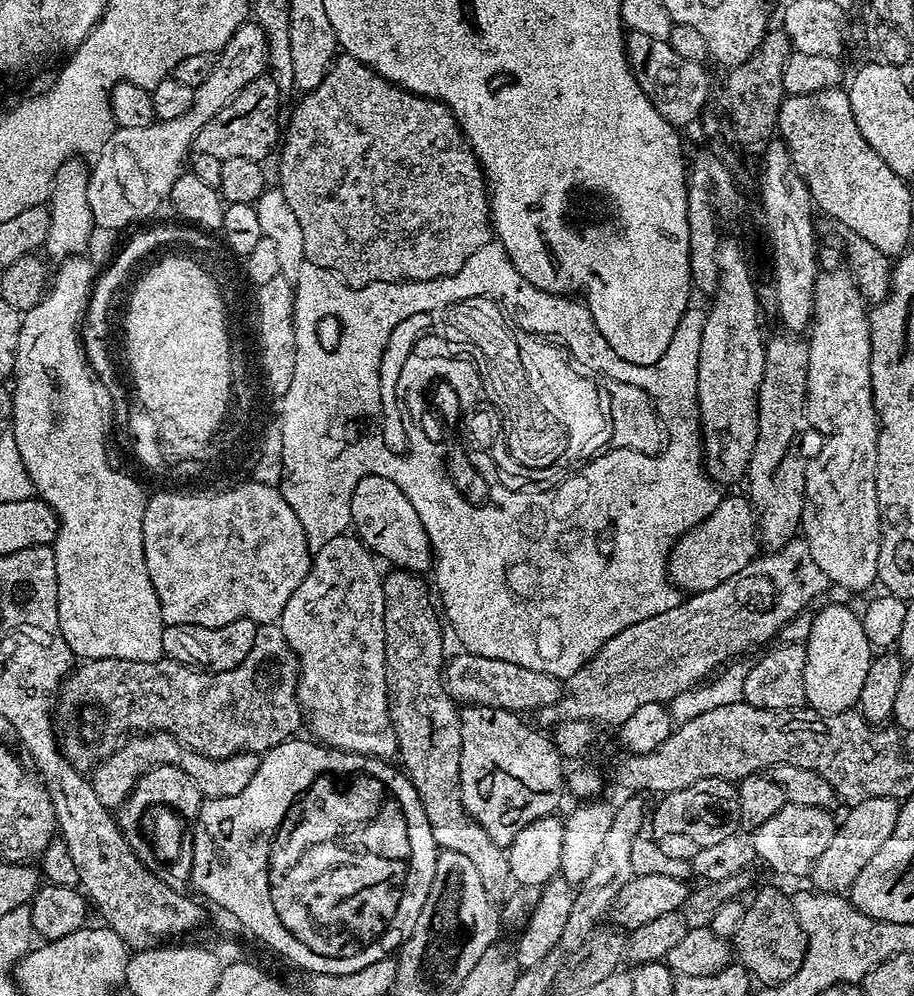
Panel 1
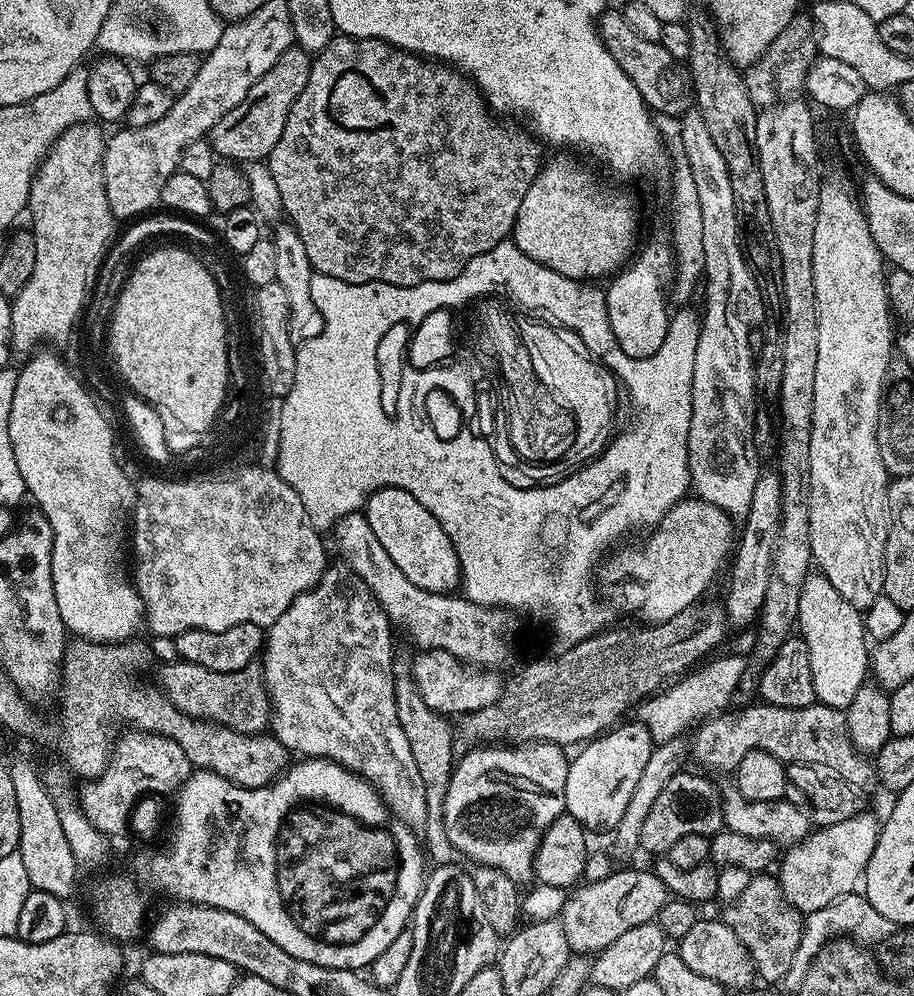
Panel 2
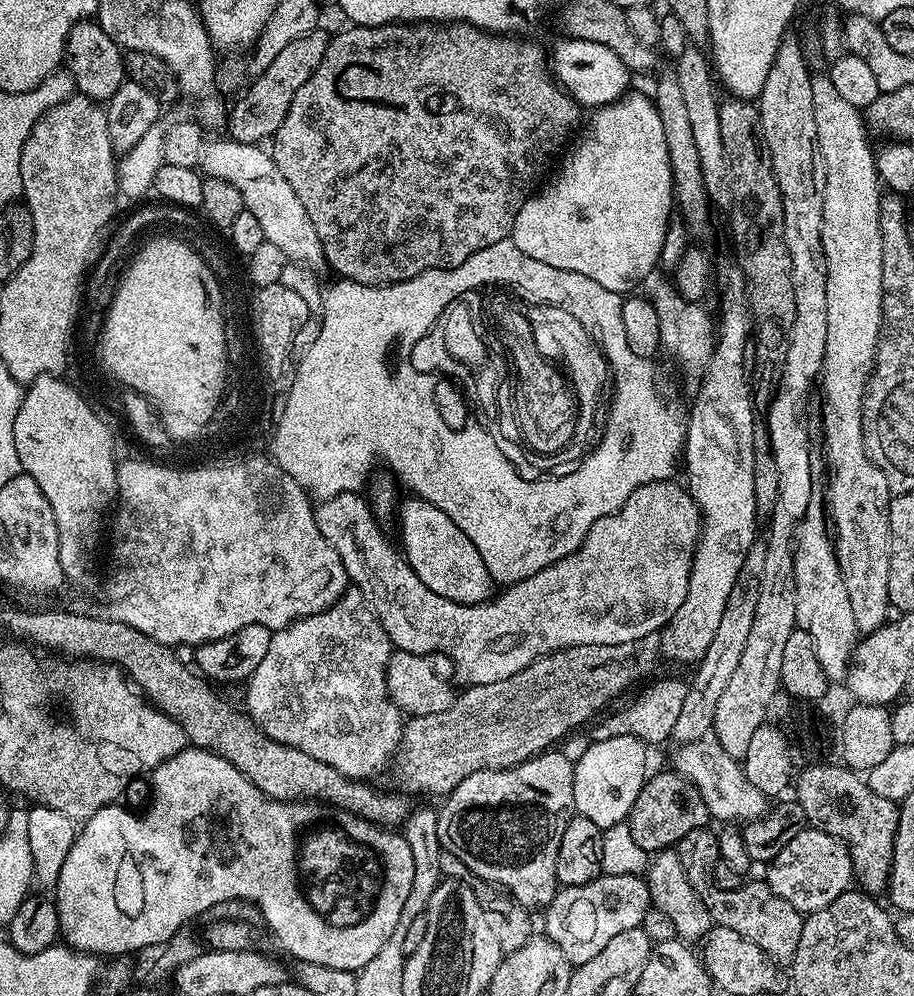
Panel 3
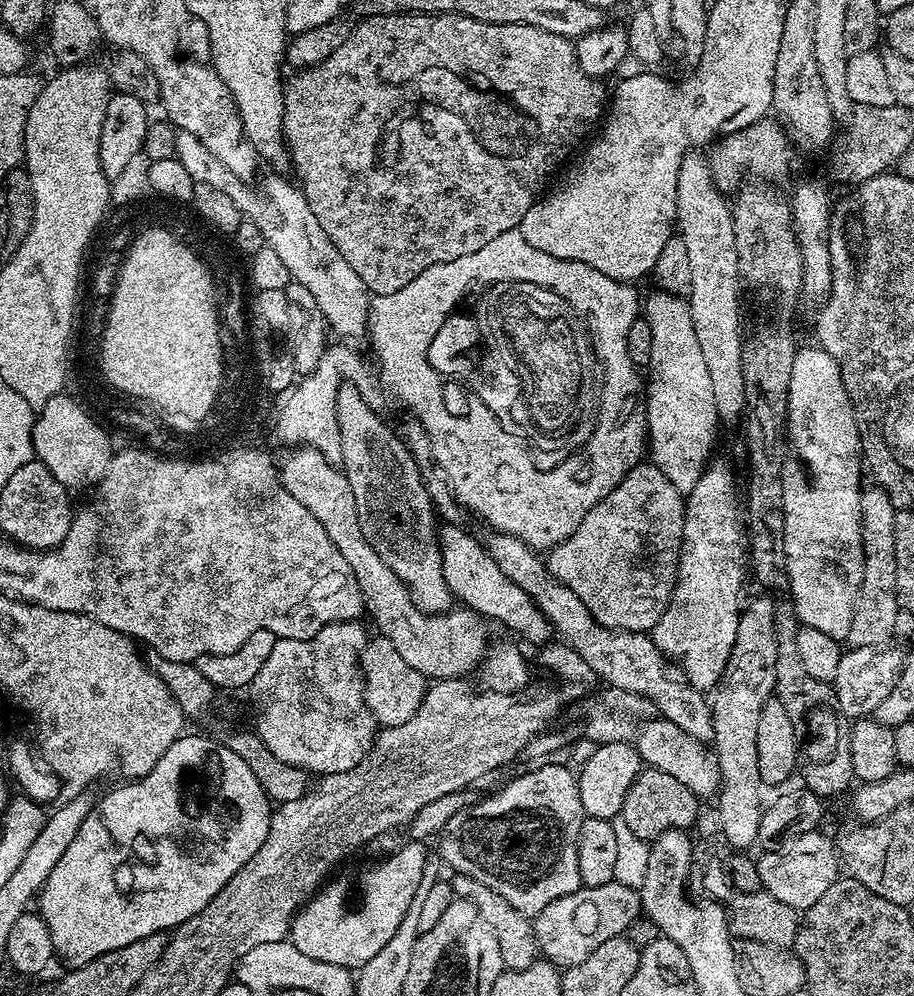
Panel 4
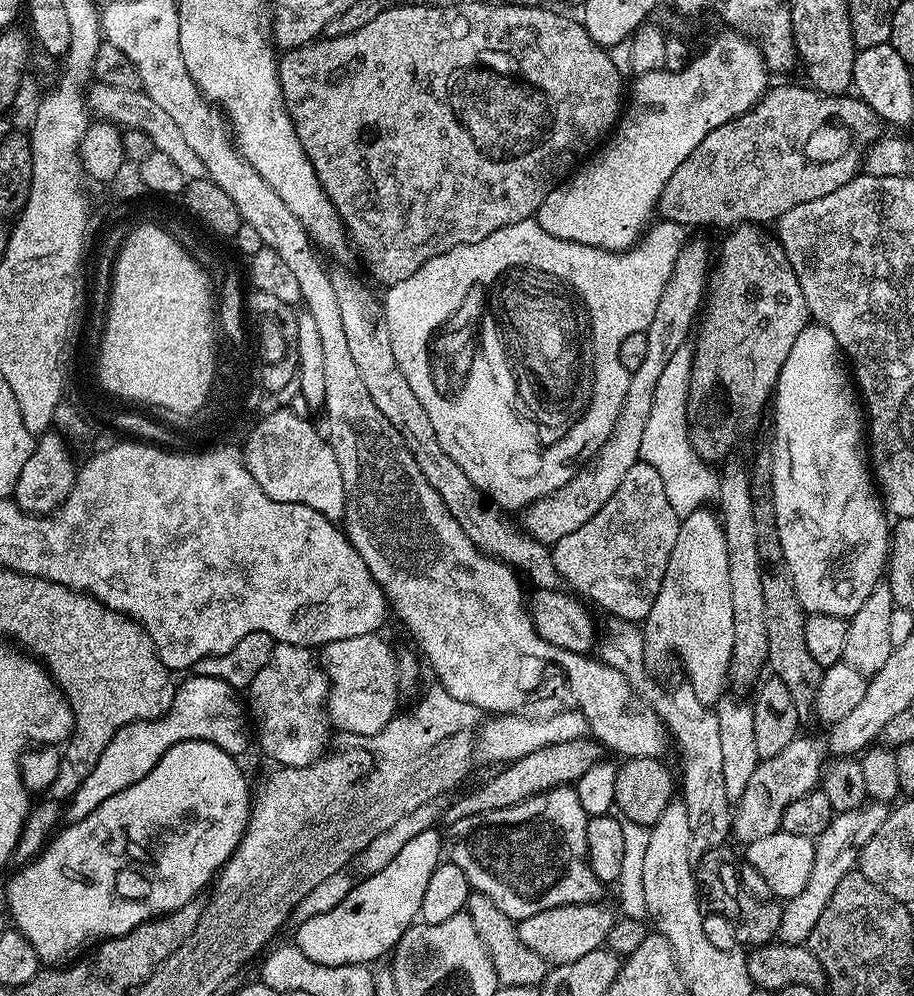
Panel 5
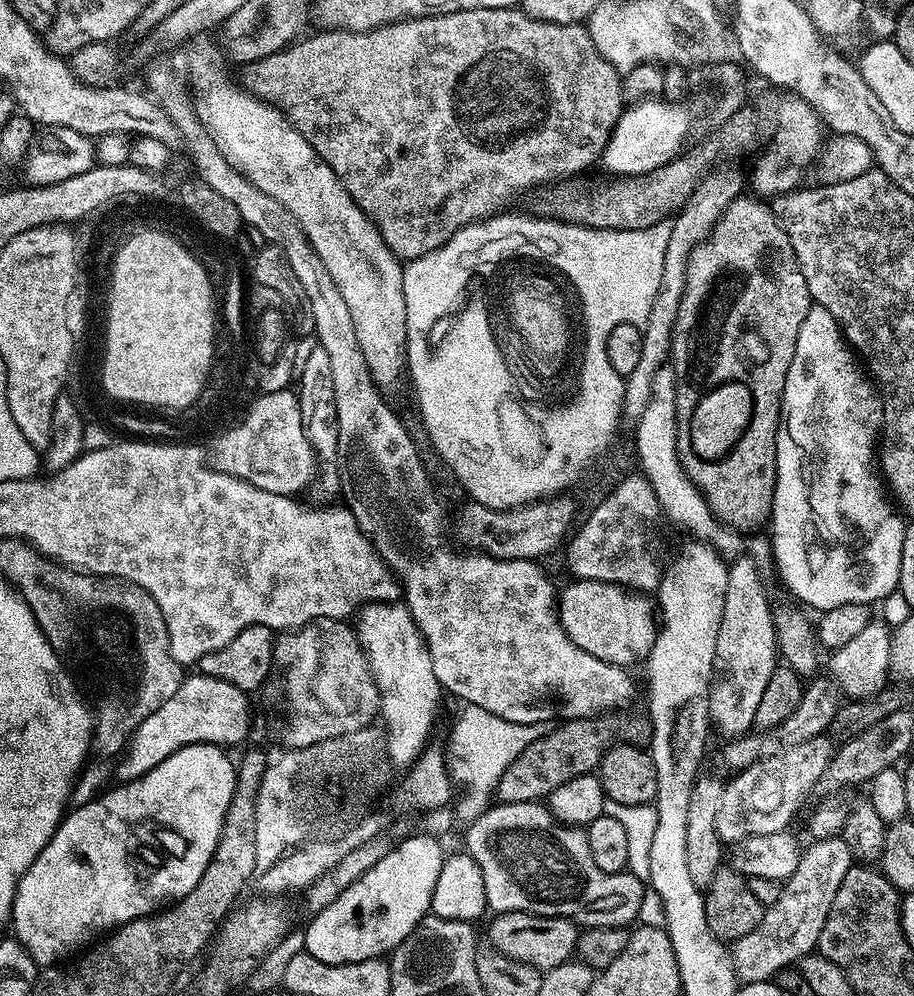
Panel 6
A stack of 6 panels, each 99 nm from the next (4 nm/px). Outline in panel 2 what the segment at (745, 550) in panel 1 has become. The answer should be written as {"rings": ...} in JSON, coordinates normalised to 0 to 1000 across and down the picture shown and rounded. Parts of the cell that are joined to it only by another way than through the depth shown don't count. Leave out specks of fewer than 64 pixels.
{"rings":[[[765,500],[746,501],[723,520],[721,526],[708,535],[710,538],[706,540],[701,550],[683,550],[679,554],[671,553],[660,563],[661,582],[670,589],[671,596],[678,598],[679,604],[685,609],[693,610],[705,621],[701,623],[706,628],[729,624],[746,616],[746,612],[758,609],[765,603],[761,601],[774,592],[779,581],[787,576],[788,569],[791,566],[793,569],[803,550],[801,526],[803,526],[802,519],[786,512],[786,508]]]}

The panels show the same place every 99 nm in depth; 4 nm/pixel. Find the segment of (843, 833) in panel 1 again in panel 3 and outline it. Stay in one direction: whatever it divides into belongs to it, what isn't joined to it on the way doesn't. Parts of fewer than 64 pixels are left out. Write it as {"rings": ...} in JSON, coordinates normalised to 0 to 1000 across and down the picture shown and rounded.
{"rings":[[[881,829],[865,841],[838,867],[838,873],[838,886],[845,891],[847,898],[851,898],[851,902],[860,902],[860,906],[864,906],[864,910],[872,912],[876,918],[894,916],[908,910],[912,902],[929,895],[934,888],[932,862],[927,847],[897,831],[887,829]]]}

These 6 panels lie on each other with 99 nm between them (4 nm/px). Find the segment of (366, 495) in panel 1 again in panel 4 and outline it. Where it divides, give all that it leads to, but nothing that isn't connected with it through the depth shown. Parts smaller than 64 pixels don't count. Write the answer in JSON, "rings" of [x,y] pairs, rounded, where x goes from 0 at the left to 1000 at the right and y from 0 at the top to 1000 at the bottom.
{"rings":[[[490,524],[480,531],[481,555],[484,556],[484,576],[488,580],[488,588],[495,593],[496,599],[500,603],[504,602],[509,611],[525,617],[526,619],[536,618],[540,622],[553,627],[556,631],[561,631],[573,643],[579,643],[582,647],[595,649],[605,642],[606,632],[603,623],[591,609],[536,560],[533,549],[525,546],[499,524]]]}

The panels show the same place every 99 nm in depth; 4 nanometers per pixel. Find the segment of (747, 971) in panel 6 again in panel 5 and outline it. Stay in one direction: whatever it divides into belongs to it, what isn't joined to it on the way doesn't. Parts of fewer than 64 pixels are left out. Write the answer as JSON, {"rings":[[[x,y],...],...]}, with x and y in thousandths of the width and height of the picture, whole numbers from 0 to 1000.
{"rings":[[[946,805],[942,811],[916,815],[906,828],[893,840],[893,856],[891,857],[891,873],[886,873],[886,886],[877,898],[857,909],[858,917],[851,937],[852,943],[860,948],[880,948],[886,942],[886,934],[891,934],[895,922],[899,922],[899,914],[904,914],[904,906],[912,899],[912,893],[928,876],[938,870],[941,855],[961,837],[965,825],[969,825],[974,811],[967,805]]]}

